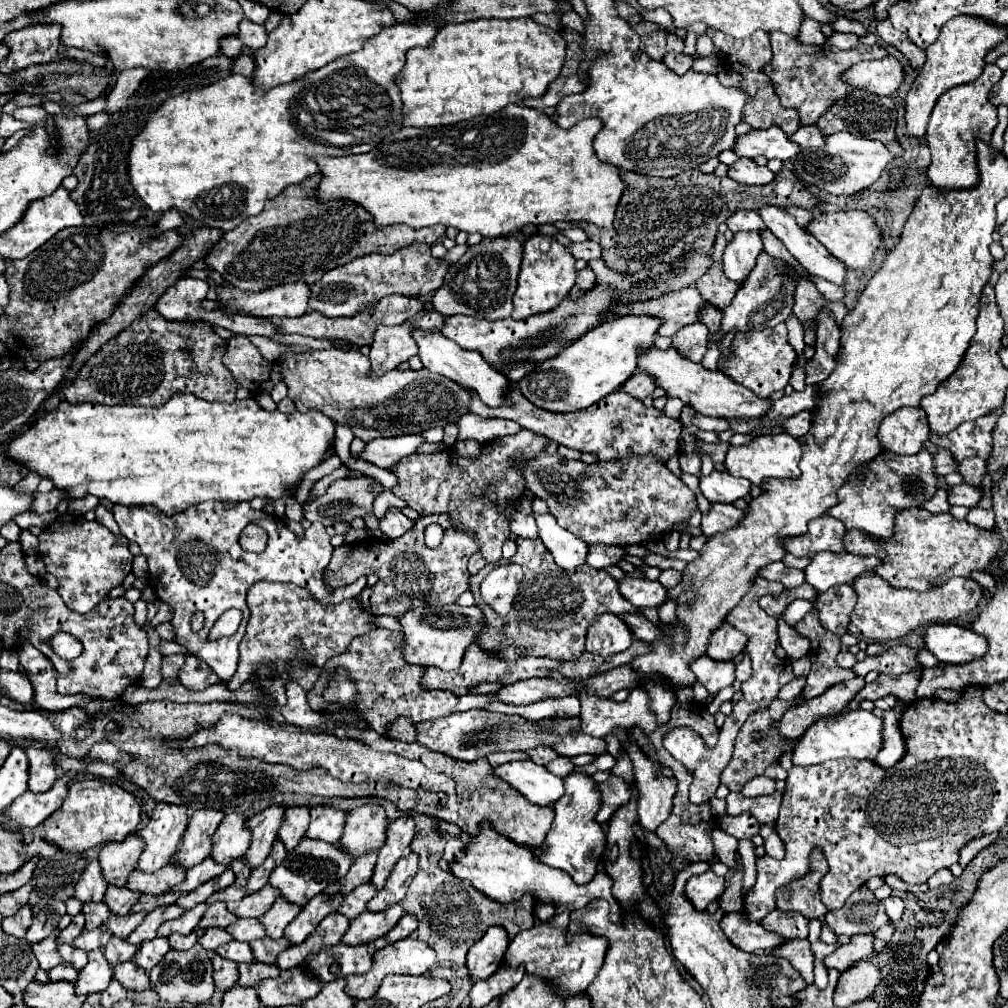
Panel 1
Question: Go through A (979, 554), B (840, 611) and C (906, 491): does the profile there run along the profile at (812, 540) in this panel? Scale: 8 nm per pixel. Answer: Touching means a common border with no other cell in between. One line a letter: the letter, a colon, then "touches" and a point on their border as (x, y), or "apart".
A: touches (843, 541)
B: apart
C: touches (837, 519)

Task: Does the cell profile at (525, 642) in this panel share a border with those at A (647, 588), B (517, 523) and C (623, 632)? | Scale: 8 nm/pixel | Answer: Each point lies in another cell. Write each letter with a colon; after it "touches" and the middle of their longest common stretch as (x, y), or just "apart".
A: touches (625, 597)
B: touches (528, 538)
C: touches (594, 620)

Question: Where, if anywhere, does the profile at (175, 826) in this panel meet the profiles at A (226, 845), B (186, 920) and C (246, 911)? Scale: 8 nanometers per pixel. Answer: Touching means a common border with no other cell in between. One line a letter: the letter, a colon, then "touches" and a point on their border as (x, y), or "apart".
A: apart
B: apart
C: apart

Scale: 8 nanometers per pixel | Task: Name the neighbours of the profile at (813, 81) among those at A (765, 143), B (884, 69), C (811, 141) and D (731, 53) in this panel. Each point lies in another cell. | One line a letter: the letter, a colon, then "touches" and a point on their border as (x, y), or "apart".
A: apart
B: touches (848, 69)
C: touches (808, 124)
D: touches (773, 85)

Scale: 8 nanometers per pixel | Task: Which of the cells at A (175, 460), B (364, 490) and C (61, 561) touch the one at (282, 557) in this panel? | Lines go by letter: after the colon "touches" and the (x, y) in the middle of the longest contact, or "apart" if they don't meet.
A: touches (142, 505)
B: touches (320, 523)
C: touches (125, 537)

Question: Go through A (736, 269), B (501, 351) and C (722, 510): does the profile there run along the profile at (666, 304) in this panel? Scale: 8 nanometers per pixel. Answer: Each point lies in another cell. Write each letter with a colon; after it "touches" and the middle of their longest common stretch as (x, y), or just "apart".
A: apart
B: touches (650, 299)
C: apart

